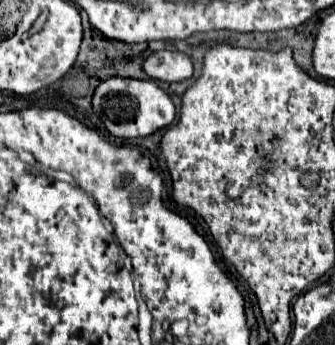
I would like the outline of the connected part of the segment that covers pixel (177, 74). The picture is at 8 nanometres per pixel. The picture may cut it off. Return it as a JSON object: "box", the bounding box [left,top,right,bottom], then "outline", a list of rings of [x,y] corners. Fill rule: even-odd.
{"box":[143,51,193,83],"outline":[[[157,51],[143,63],[145,73],[151,79],[165,83],[179,83],[193,77],[193,63],[179,51]]]}

